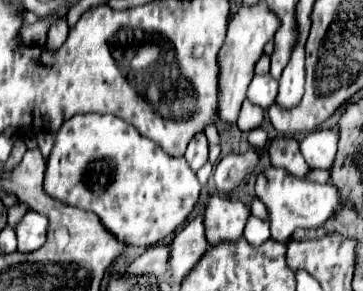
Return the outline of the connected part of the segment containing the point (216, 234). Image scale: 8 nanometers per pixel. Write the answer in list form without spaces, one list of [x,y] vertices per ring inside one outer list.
[[[210,197],[204,211],[206,239],[216,245],[220,241],[238,241],[242,237],[244,225],[250,217],[250,207],[242,201],[232,201],[224,197]]]

